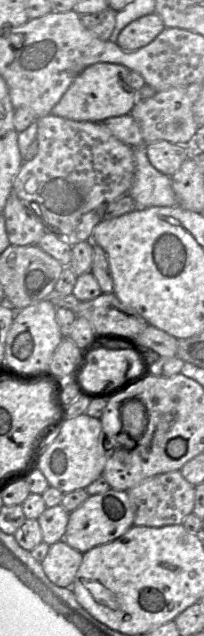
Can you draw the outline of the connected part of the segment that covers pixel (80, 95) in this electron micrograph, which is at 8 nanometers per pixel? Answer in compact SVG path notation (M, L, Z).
M95 63L73 80L51 114L75 121L102 122L108 118L130 114L137 102L137 91L128 84L129 70L114 63Z

